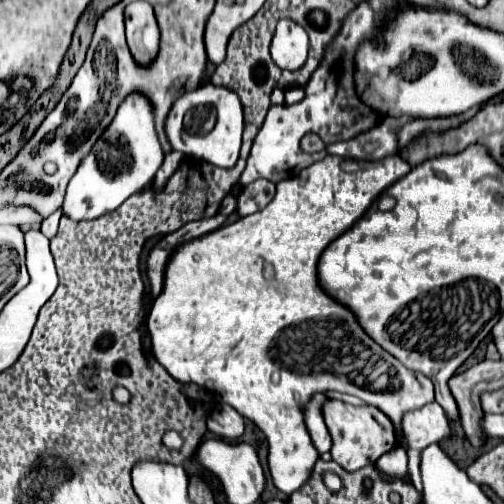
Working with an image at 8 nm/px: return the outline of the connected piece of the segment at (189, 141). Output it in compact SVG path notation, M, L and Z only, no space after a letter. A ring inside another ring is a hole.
M202 85L190 93L184 93L170 109L168 117L166 117L166 123L164 123L164 129L166 129L166 137L168 137L168 143L172 147L172 151L178 151L178 153L184 153L186 157L194 155L196 159L202 159L202 161L208 161L216 167L234 167L236 161L238 161L238 153L240 153L240 141L242 141L242 127L244 127L244 121L242 121L242 105L240 105L240 99L234 91L226 89L226 87L214 87L214 85ZM198 105L212 105L216 111L218 111L218 117L216 117L216 125L210 133L206 135L190 135L186 129L184 129L184 115L198 107Z

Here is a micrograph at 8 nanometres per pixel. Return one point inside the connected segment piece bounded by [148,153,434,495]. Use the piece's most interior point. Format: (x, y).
(242, 313)

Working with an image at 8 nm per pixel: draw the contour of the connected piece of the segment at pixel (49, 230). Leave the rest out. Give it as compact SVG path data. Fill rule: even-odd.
M56 211L56 213L52 213L50 217L46 217L46 219L42 221L42 233L44 233L46 237L54 237L54 235L57 234L60 217L62 217L62 211Z

